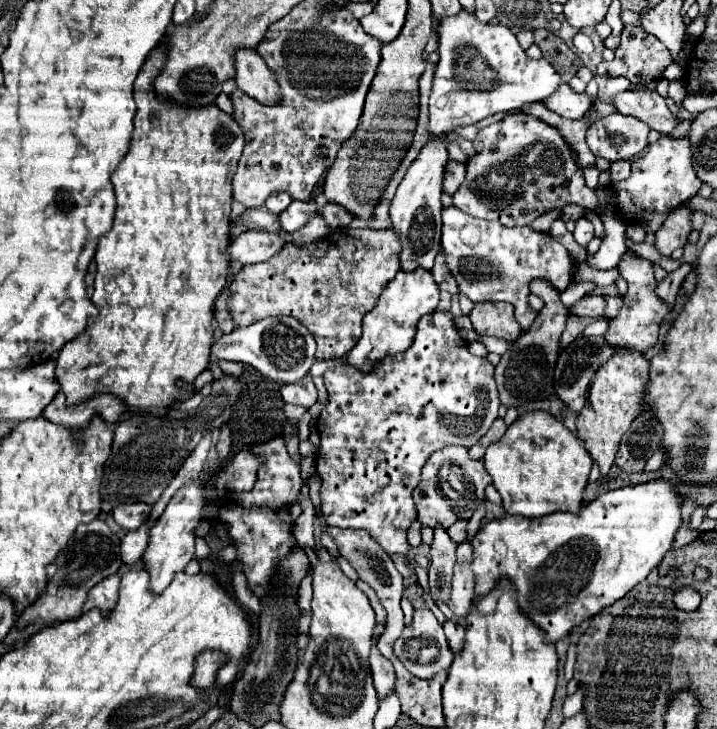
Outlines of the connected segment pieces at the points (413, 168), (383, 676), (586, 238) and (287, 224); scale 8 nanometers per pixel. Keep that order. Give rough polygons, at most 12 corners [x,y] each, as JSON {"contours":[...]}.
{"contours":[[[445,140],[427,142],[389,208],[403,272],[441,252]],[[371,648],[371,676],[381,698],[395,692],[391,662]],[[587,218],[577,220],[575,240],[587,248],[593,240],[593,224]],[[293,200],[279,214],[287,232],[303,228],[317,212],[315,202]]]}

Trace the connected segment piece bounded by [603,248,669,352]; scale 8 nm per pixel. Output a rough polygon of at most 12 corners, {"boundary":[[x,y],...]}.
{"boundary":[[631,248],[617,268],[629,288],[603,338],[645,352],[669,308],[653,262]]}

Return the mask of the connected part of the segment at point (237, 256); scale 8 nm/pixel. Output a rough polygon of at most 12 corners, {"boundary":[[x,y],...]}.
{"boundary":[[247,230],[227,252],[241,264],[265,262],[287,240],[279,232]]}

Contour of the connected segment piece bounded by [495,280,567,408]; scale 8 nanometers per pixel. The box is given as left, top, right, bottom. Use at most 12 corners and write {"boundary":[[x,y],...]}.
{"boundary":[[549,282],[529,330],[501,356],[501,404],[521,408],[553,394],[567,308]]}

